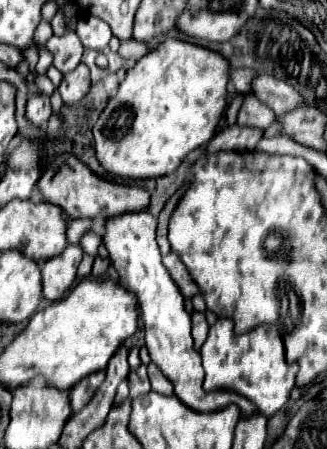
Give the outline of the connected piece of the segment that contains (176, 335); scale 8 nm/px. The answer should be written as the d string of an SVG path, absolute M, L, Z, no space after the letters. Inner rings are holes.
M148 210L126 212L108 218L102 242L110 252L112 266L116 268L122 286L128 288L138 300L150 358L174 382L174 394L194 410L220 410L222 406L236 404L240 406L242 416L258 412L252 402L236 392L216 389L210 394L202 388L204 370L200 364L200 354L192 346L194 342L190 334L190 314L184 310L184 296L180 294L178 286L174 286L174 280L162 264L162 256L156 244L156 218L148 214Z

